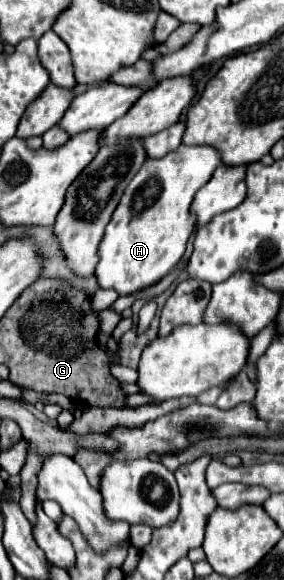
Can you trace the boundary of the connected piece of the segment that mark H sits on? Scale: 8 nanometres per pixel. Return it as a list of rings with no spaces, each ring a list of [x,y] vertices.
[[[183,144],[163,158],[147,158],[125,188],[99,244],[99,262],[95,268],[99,288],[129,296],[157,284],[171,272],[183,258],[187,240],[193,232],[193,214],[189,212],[189,206],[197,190],[213,176],[219,162],[215,148]]]

